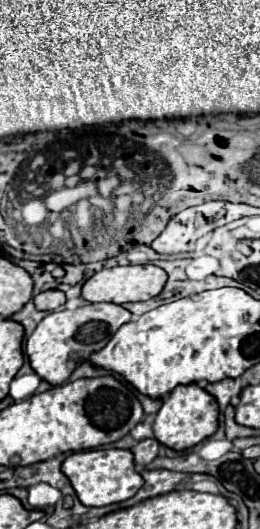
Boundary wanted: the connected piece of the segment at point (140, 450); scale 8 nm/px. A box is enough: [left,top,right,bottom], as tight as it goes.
[133,438,159,466]

